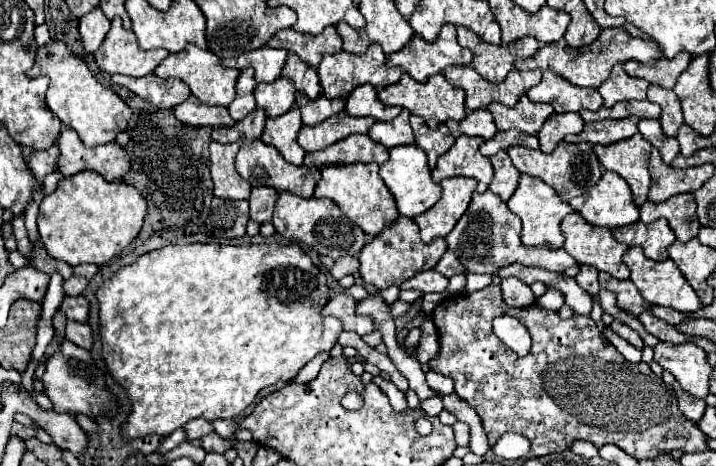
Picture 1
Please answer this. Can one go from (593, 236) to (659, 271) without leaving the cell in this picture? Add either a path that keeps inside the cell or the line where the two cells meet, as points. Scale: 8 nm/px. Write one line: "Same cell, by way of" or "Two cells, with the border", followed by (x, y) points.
Two cells, with the border (629, 247), (629, 250), (624, 254), (623, 257), (626, 266), (628, 266), (631, 272), (629, 279)

